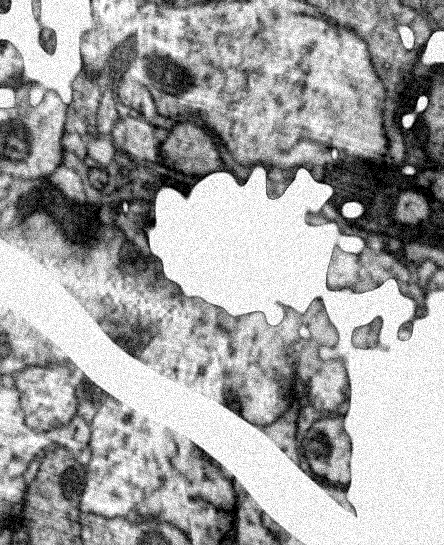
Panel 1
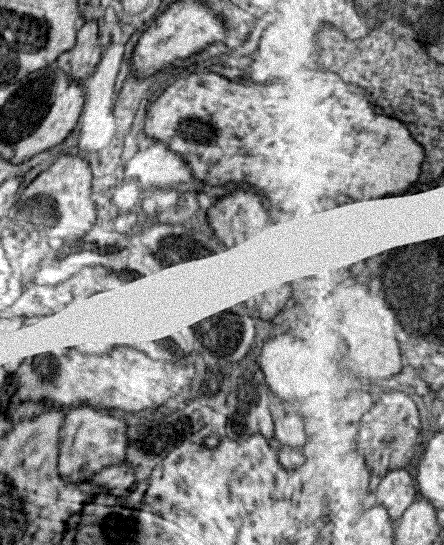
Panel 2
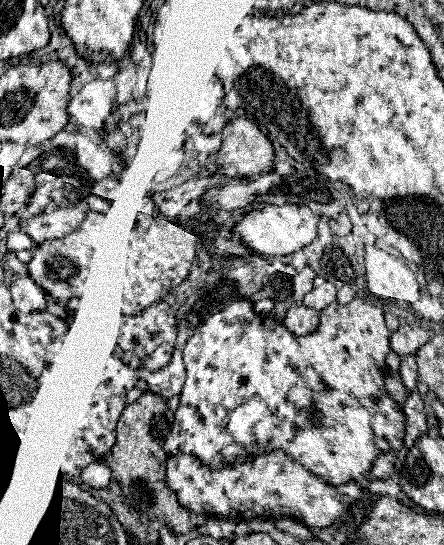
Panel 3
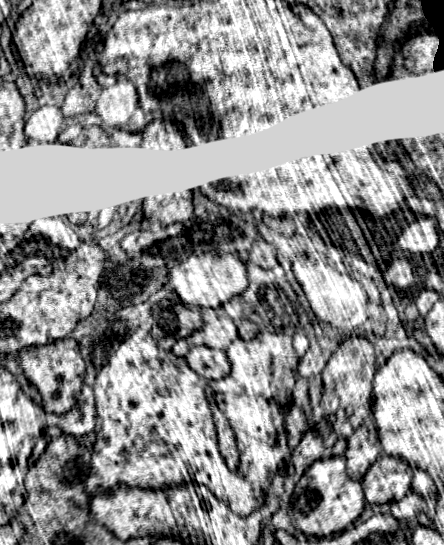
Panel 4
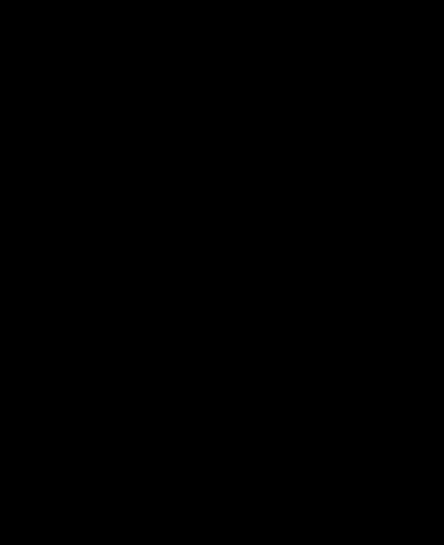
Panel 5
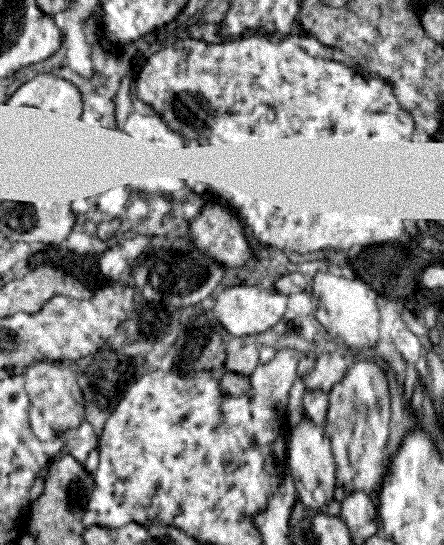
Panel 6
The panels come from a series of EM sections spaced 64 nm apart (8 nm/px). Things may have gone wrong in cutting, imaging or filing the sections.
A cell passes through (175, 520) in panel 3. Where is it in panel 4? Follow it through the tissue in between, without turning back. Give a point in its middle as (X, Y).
(54, 512)

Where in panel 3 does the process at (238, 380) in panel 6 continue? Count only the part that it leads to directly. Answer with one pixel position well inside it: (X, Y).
(301, 320)

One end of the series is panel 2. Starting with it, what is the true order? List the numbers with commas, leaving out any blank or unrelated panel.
2, 6, 1, 4, 3

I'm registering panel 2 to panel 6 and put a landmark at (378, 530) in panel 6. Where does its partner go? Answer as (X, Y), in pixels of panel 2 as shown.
(414, 497)

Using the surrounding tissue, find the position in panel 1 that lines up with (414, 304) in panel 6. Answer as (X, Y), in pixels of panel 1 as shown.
(389, 237)

